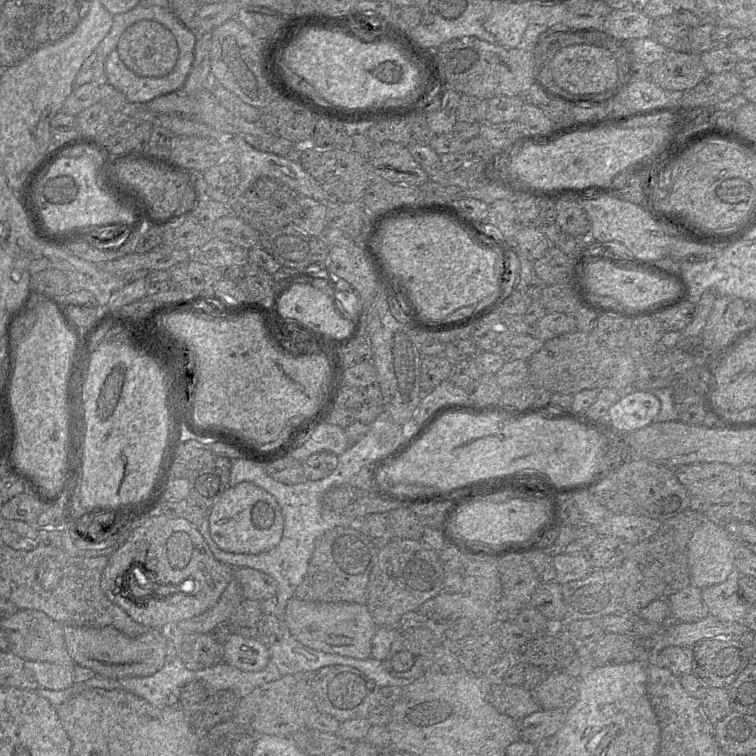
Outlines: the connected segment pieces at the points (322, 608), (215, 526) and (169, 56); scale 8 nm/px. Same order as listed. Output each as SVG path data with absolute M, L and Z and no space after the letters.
M297 597L287 603L284 624L297 641L309 648L357 659L371 657L372 638L378 628L367 605L304 601Z
M251 482L228 489L208 511L209 530L217 546L225 552L258 554L275 547L283 535L283 516L273 495Z
M141 20L128 27L119 38L117 52L128 69L143 77L166 76L178 60L178 46L174 35L153 20Z

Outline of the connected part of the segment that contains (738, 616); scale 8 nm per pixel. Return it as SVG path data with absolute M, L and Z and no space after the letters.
M736 572L734 578L702 589L701 598L709 616L728 623L743 623L747 607L739 597Z

